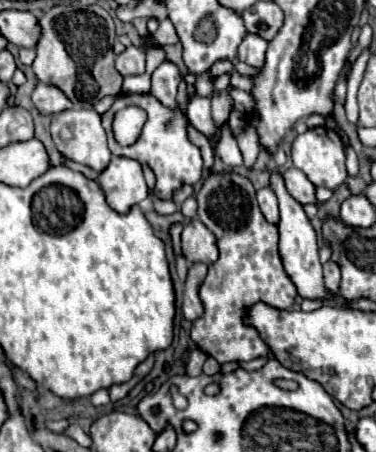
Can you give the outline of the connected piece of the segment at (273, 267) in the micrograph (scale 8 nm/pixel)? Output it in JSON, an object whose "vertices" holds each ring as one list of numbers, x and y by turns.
{"vertices":[[210,173,196,193,196,201,200,221,216,235,220,259,208,267,208,275,200,285,204,315,192,323,192,341,220,363,266,357,268,345,256,329,244,325,242,317,258,301,288,309,298,295,278,255,278,229,262,217,250,179,238,173]]}

